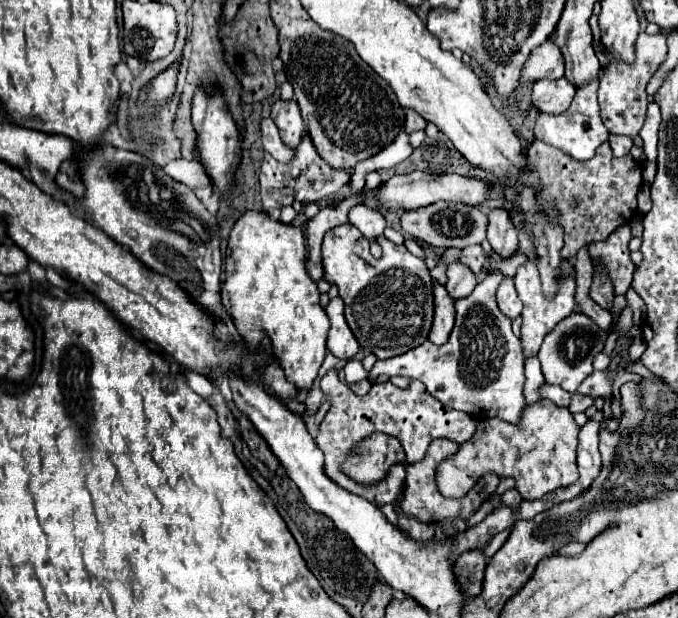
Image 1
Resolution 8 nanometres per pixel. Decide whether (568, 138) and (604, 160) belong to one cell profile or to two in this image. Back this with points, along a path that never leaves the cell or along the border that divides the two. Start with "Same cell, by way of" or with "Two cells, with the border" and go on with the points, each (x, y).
Two cells, with the border (541, 141), (557, 147), (557, 149), (562, 149), (573, 159), (582, 162), (592, 159), (595, 156), (596, 150), (603, 143), (608, 142)

